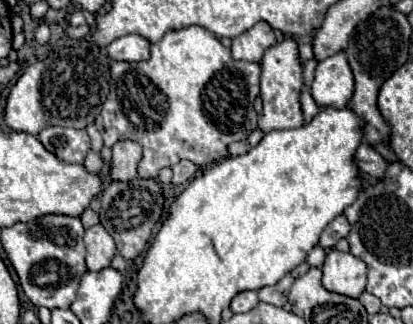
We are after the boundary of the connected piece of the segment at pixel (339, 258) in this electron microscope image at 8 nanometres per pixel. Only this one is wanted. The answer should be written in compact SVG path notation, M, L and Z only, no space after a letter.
M336 248L328 250L322 272L322 286L330 292L358 298L366 288L368 266L350 252L338 252Z

